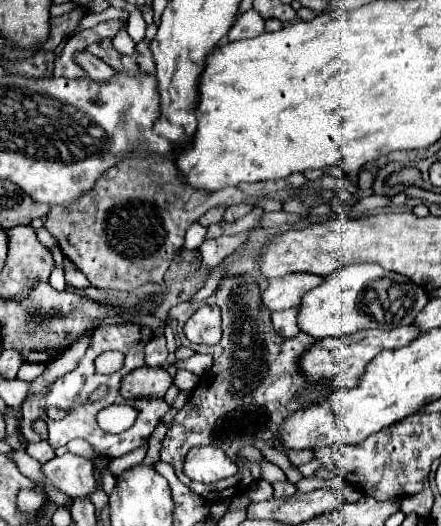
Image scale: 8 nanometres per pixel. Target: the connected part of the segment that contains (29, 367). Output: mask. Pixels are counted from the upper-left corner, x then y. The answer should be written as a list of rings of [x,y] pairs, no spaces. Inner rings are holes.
[[[23,363],[21,369],[19,369],[19,373],[17,373],[17,377],[19,377],[19,379],[25,379],[25,381],[33,381],[33,379],[37,379],[37,377],[43,373],[43,369],[45,369],[45,365]]]

